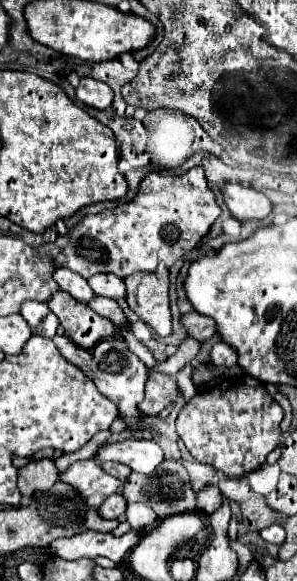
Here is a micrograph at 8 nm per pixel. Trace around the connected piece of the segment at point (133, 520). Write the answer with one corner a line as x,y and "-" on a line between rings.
129,503
125,515
127,515
127,521
131,523
131,527
135,531
141,531
143,527
153,525
157,519
155,511
149,505
139,505
139,503

